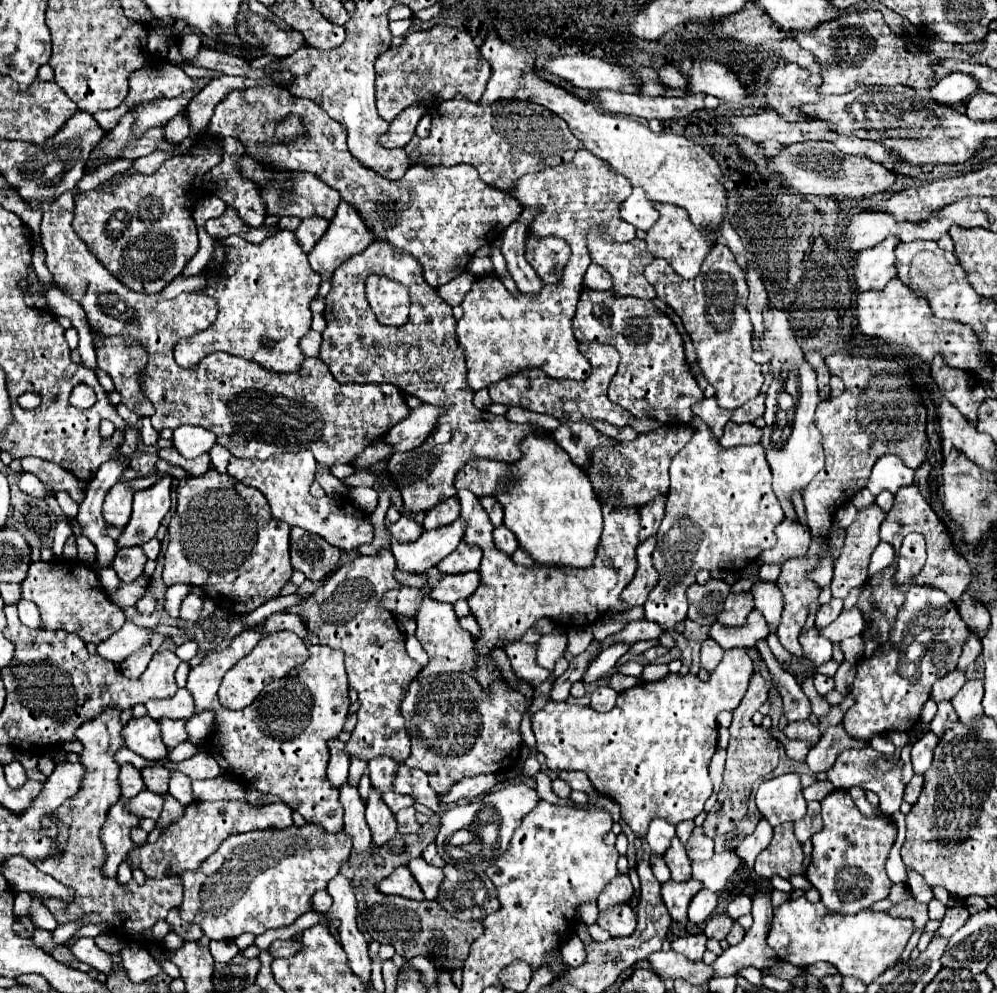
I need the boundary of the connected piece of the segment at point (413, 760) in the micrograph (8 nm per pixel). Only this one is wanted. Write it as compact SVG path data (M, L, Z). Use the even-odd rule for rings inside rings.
M425 597L415 621L415 635L427 651L429 663L411 681L401 703L405 729L411 737L411 755L405 765L425 771L437 793L447 791L459 779L513 767L519 759L519 745L523 745L519 723L527 699L511 691L503 679L495 679L489 691L477 683L475 671L489 659L477 655L475 639L459 625L453 605Z

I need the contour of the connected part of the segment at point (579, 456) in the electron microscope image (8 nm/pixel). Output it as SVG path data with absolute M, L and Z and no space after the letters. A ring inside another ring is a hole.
M561 423L561 427L557 431L553 431L553 439L559 447L563 447L571 461L577 467L585 467L585 459L589 455L589 451L593 451L599 445L615 445L617 441L611 437L601 435L599 431L595 431L595 427L591 423Z

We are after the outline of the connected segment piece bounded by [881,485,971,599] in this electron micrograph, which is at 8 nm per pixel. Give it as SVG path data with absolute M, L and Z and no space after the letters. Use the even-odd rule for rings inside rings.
M909 485L909 487L903 487L897 495L895 495L895 503L891 507L891 511L887 513L885 521L881 523L881 541L893 545L895 552L899 551L901 547L901 541L903 537L909 533L909 531L915 531L915 533L921 533L927 541L927 563L923 567L923 571L919 573L917 579L913 579L913 583L919 583L919 585L927 585L927 587L935 587L935 589L941 589L945 591L951 599L959 599L969 581L971 581L971 569L967 565L967 561L955 553L955 549L951 547L951 539L947 535L947 529L945 525L941 523L941 519L935 515L935 511L929 507L929 503L921 497L919 489L915 485Z

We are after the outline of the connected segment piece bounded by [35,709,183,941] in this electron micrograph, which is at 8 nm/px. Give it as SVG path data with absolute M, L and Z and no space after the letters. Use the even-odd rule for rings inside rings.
M107 709L103 711L103 715L83 723L83 727L77 731L77 739L83 743L83 751L79 757L81 757L81 765L87 769L87 775L83 779L81 791L73 799L57 807L57 811L53 813L59 819L59 823L53 827L43 827L43 833L49 835L53 841L57 841L61 851L57 855L47 857L45 861L37 861L35 865L39 871L45 871L53 879L75 889L75 899L71 901L69 907L65 907L57 899L45 899L45 905L55 915L59 925L75 919L83 919L83 923L109 921L113 923L117 935L129 941L133 933L147 931L159 919L163 919L169 913L169 909L179 907L179 903L183 901L183 887L181 887L181 877L147 879L145 885L137 885L135 881L127 885L119 885L117 879L103 877L101 873L101 863L105 861L105 849L101 845L99 831L107 817L109 807L115 805L121 797L117 783L119 765L113 761L115 751L125 745L121 739L121 729L123 725L119 721L119 711Z

